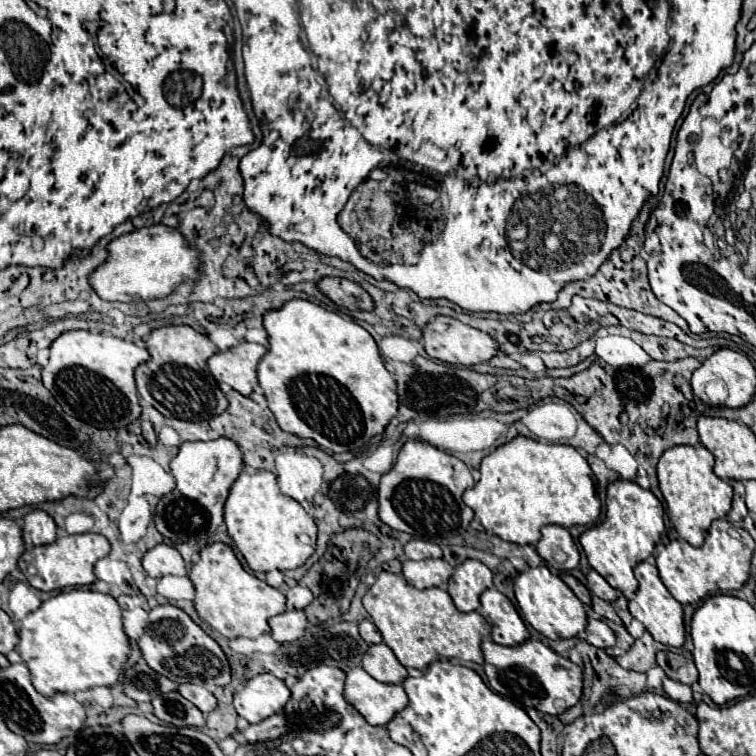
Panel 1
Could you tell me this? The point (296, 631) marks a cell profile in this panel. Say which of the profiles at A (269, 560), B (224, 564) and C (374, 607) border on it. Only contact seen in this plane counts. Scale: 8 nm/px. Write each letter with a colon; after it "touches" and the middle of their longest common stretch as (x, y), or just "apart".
A: apart
B: touches (271, 617)
C: apart

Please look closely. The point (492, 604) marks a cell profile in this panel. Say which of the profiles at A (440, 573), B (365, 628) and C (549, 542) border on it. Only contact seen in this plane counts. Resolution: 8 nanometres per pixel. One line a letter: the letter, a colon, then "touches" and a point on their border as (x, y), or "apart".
A: apart
B: apart
C: apart

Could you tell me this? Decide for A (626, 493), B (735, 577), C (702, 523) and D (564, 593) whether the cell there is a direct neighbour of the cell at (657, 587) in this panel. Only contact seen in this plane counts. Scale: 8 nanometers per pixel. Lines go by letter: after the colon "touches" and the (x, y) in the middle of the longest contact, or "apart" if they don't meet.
A: touches (634, 573)
B: touches (665, 586)
C: apart
D: apart

